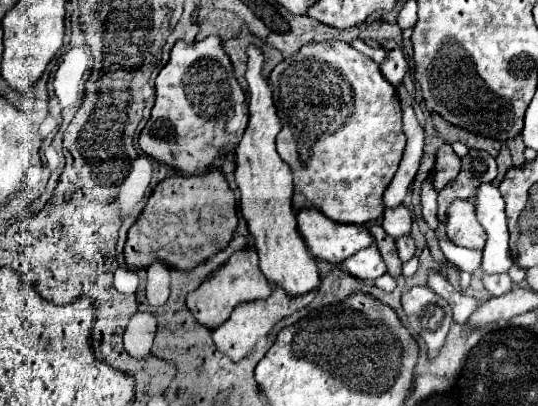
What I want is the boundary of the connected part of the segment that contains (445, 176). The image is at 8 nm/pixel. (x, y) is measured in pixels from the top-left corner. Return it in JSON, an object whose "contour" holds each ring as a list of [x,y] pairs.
{"contour":[[[443,144],[437,150],[437,158],[435,158],[435,178],[433,178],[433,188],[435,190],[443,190],[447,186],[447,182],[451,182],[461,168],[461,160],[459,156],[453,152],[453,148],[449,144]]]}

